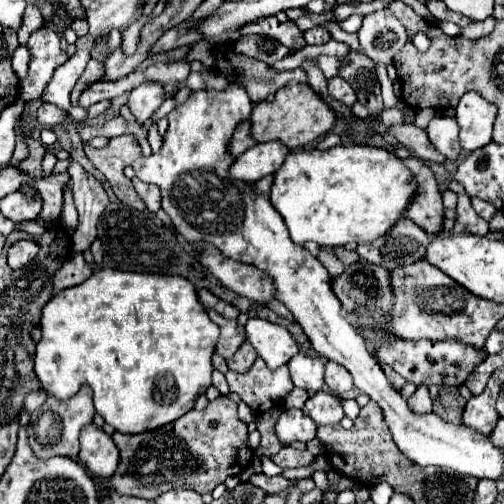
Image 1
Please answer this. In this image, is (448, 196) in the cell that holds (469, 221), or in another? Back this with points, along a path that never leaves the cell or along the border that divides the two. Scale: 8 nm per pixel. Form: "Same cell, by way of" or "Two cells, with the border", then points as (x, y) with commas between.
Two cells, with the border (448, 190), (454, 191), (458, 197), (458, 203), (456, 208), (456, 223), (453, 227), (453, 230), (450, 232)

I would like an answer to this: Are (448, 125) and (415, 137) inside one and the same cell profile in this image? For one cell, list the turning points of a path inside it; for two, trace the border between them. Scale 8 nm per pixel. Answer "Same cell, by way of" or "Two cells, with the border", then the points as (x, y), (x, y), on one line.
Two cells, with the border (426, 129), (429, 139), (431, 140), (431, 143), (446, 157), (446, 161)

